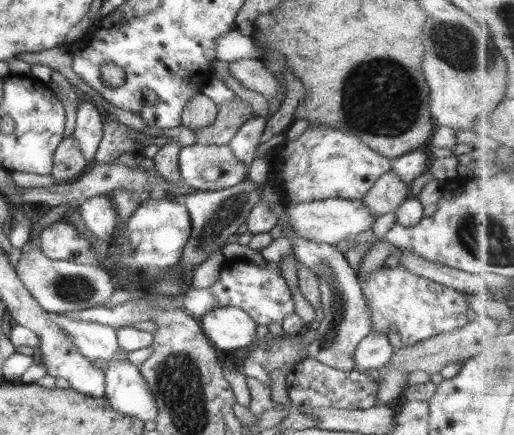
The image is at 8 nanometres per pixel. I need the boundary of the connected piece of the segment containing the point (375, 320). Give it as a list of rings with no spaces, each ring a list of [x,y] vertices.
[[[384,264],[361,278],[360,282],[368,302],[371,330],[383,334],[389,330],[399,332],[404,346],[413,346],[438,334],[463,328],[472,322],[466,293],[427,280],[403,265],[391,268]]]

